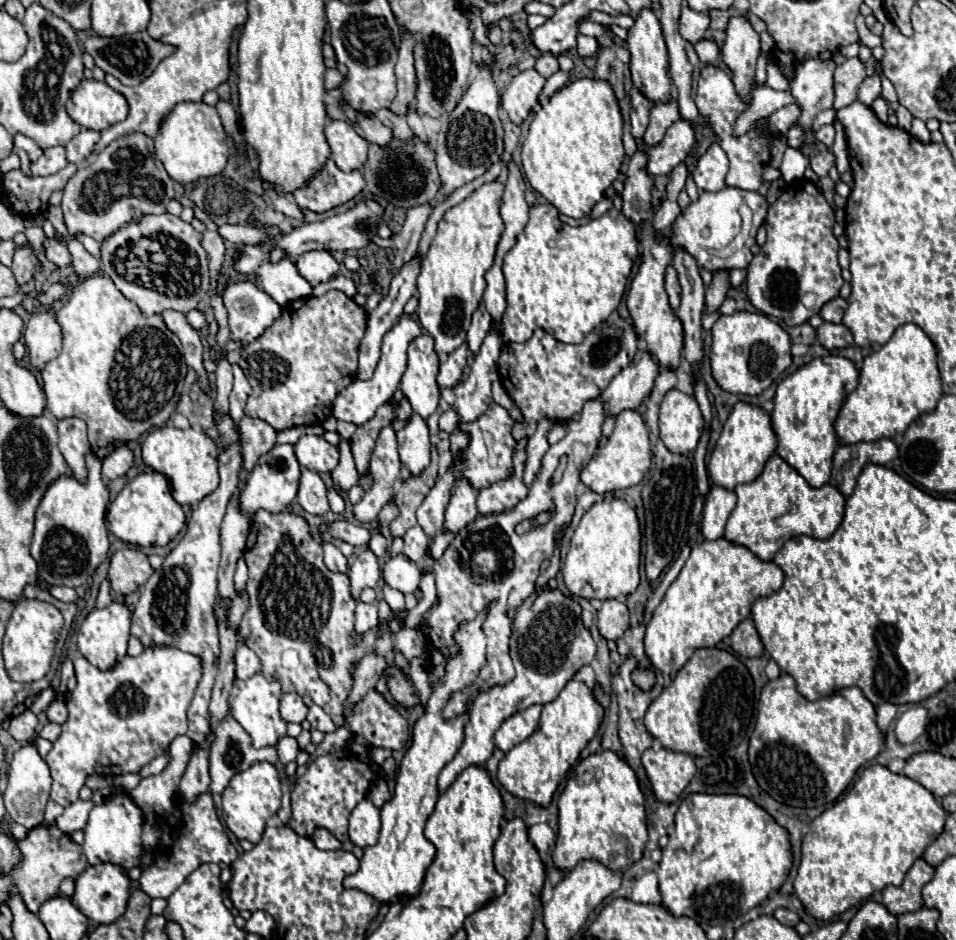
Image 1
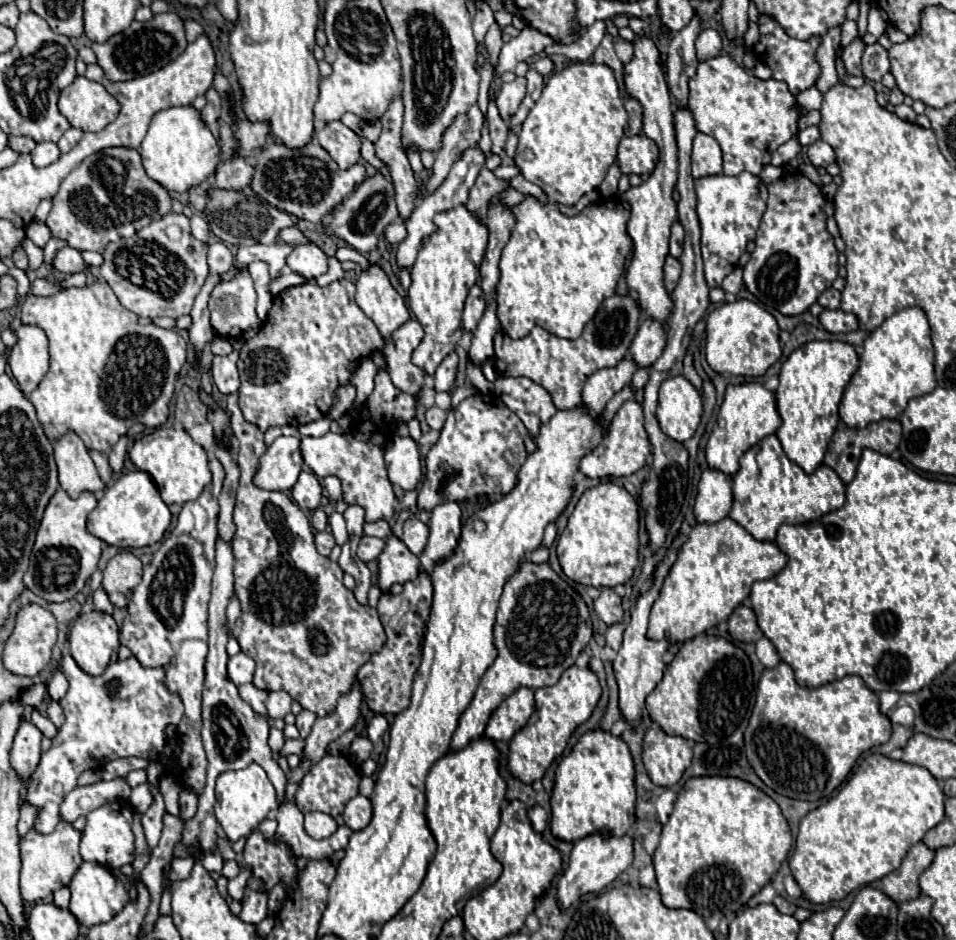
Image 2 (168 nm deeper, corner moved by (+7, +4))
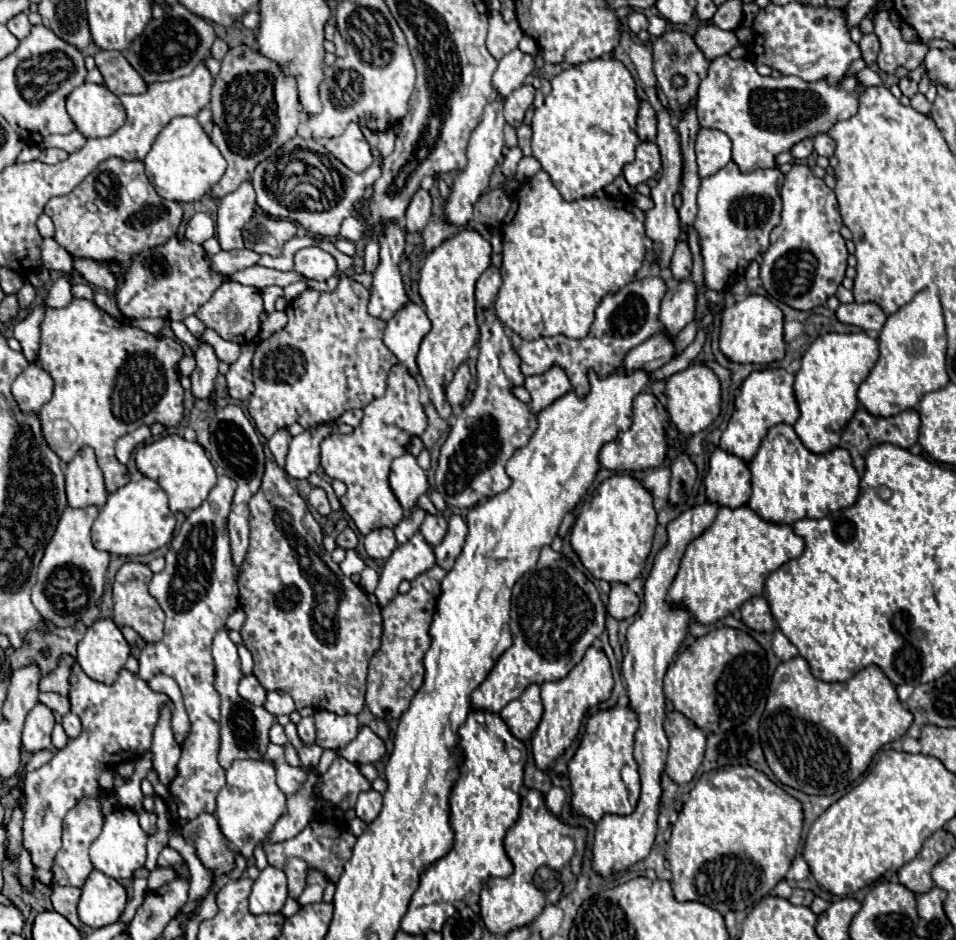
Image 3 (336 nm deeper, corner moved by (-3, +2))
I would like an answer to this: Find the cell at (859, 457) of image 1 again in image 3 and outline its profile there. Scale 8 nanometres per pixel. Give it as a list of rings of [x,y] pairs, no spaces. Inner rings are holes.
[[[860,408],[852,420],[848,422],[848,432],[844,428],[844,434],[842,434],[842,440],[840,440],[840,446],[850,450],[852,454],[852,462],[854,462],[854,468],[858,470],[858,474],[864,472],[864,458],[866,458],[866,452],[870,446],[876,446],[876,444],[884,444],[884,442],[890,442],[890,444],[896,444],[900,448],[910,448],[912,444],[916,444],[918,440],[918,430],[920,430],[920,414],[916,408],[912,410],[904,410],[896,416],[890,416],[890,418],[880,418],[880,416],[872,416],[868,410]]]

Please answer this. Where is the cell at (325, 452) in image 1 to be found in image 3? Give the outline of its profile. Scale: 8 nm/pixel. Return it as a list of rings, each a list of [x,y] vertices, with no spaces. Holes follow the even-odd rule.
[[[392,366],[388,374],[388,390],[364,408],[364,418],[352,434],[330,434],[322,440],[322,468],[330,478],[346,484],[346,494],[340,498],[342,508],[352,518],[360,534],[390,526],[402,520],[402,506],[388,486],[388,472],[394,458],[408,452],[412,436],[422,436],[426,430],[426,414],[420,404],[418,382],[404,366]]]

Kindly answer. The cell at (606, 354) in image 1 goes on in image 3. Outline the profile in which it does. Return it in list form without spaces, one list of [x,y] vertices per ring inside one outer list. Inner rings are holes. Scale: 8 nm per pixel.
[[[658,276],[652,278],[642,278],[642,280],[632,280],[624,288],[616,290],[616,294],[606,294],[596,308],[596,322],[592,324],[590,332],[586,338],[574,340],[566,336],[552,336],[552,338],[538,338],[532,342],[522,340],[514,332],[508,330],[508,336],[518,350],[522,358],[522,372],[524,376],[534,376],[542,374],[554,364],[562,366],[572,382],[572,388],[576,390],[578,396],[584,396],[590,388],[586,372],[588,368],[594,368],[600,376],[608,376],[614,368],[618,368],[624,360],[624,356],[644,340],[648,340],[652,334],[660,332],[660,302],[666,294],[666,282]]]

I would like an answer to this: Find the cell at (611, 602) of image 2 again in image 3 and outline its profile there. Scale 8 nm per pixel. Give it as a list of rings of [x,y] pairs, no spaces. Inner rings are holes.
[[[612,584],[610,590],[610,600],[608,600],[608,614],[614,616],[616,620],[630,618],[638,612],[640,608],[640,598],[628,588],[628,584]]]

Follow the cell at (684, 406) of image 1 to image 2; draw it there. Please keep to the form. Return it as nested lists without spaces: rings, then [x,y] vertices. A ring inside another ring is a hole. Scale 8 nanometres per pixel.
[[[684,376],[664,380],[656,416],[662,432],[682,444],[694,436],[700,424],[702,396]]]

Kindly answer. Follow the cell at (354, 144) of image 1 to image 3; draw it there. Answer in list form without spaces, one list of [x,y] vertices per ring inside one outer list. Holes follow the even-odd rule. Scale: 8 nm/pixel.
[[[350,124],[344,130],[344,134],[326,140],[324,146],[330,154],[334,154],[352,172],[364,172],[374,162],[370,144],[364,138],[360,126],[356,126],[356,124]]]

